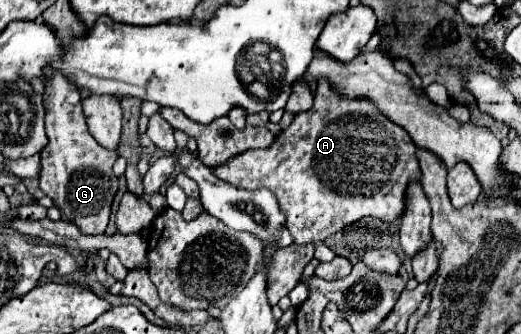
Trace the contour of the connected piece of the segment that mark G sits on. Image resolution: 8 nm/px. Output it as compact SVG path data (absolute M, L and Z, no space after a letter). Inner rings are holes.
M53 76L53 82L49 80L49 84L45 84L43 102L47 110L45 128L49 144L41 152L39 188L61 210L61 218L71 220L83 234L103 234L109 224L113 196L119 190L119 178L113 174L113 164L119 156L99 146L89 134L81 110L81 94L65 76Z

